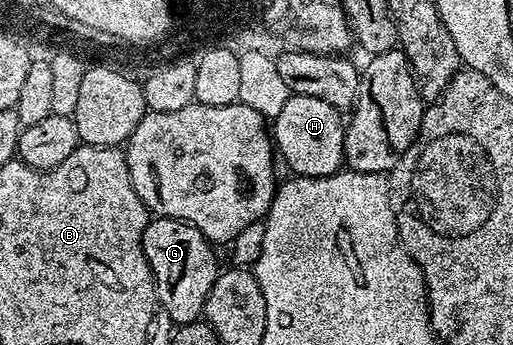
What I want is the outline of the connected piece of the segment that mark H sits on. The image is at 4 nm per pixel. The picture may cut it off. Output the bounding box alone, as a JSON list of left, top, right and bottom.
[271,94,345,178]

